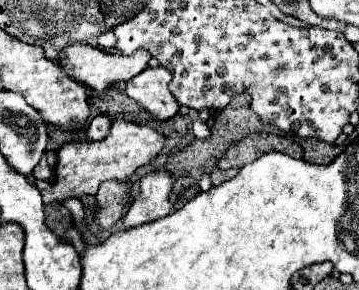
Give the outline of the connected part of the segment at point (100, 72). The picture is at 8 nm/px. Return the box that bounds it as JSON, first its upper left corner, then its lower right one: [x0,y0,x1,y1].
[58,42,150,94]

